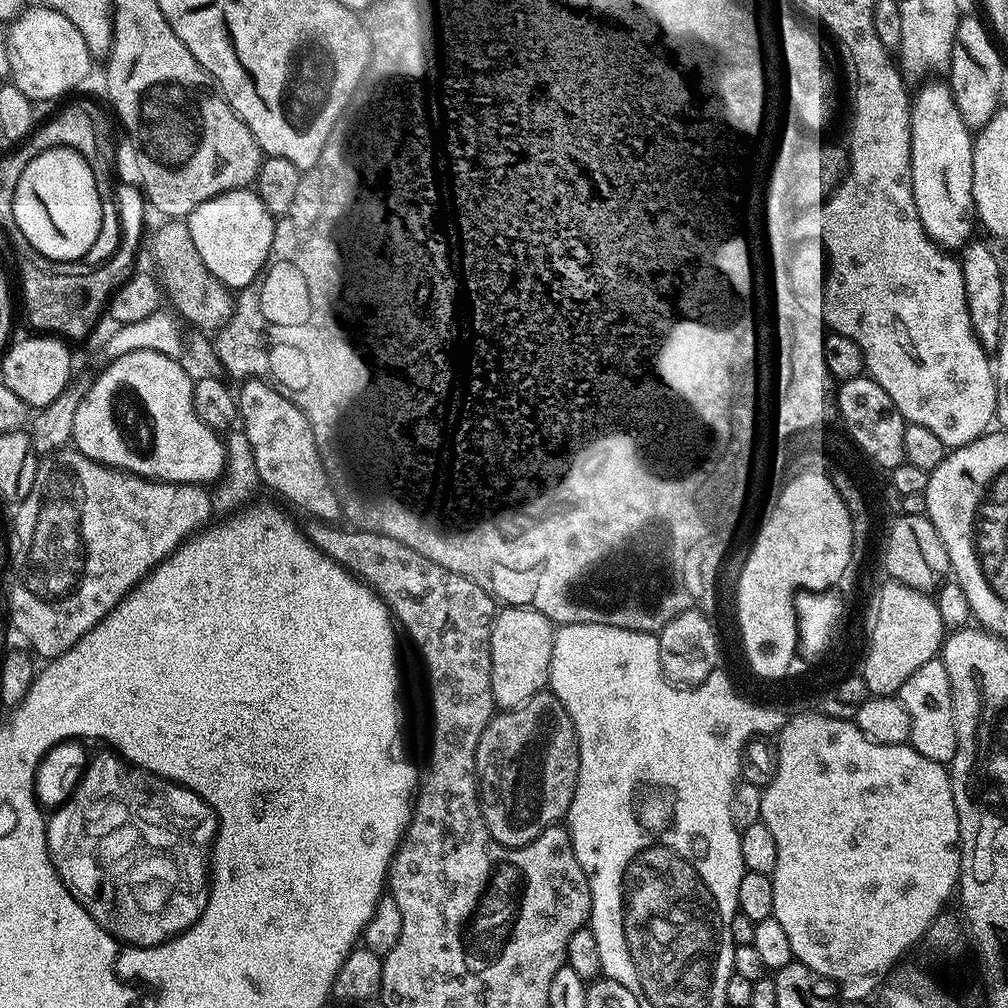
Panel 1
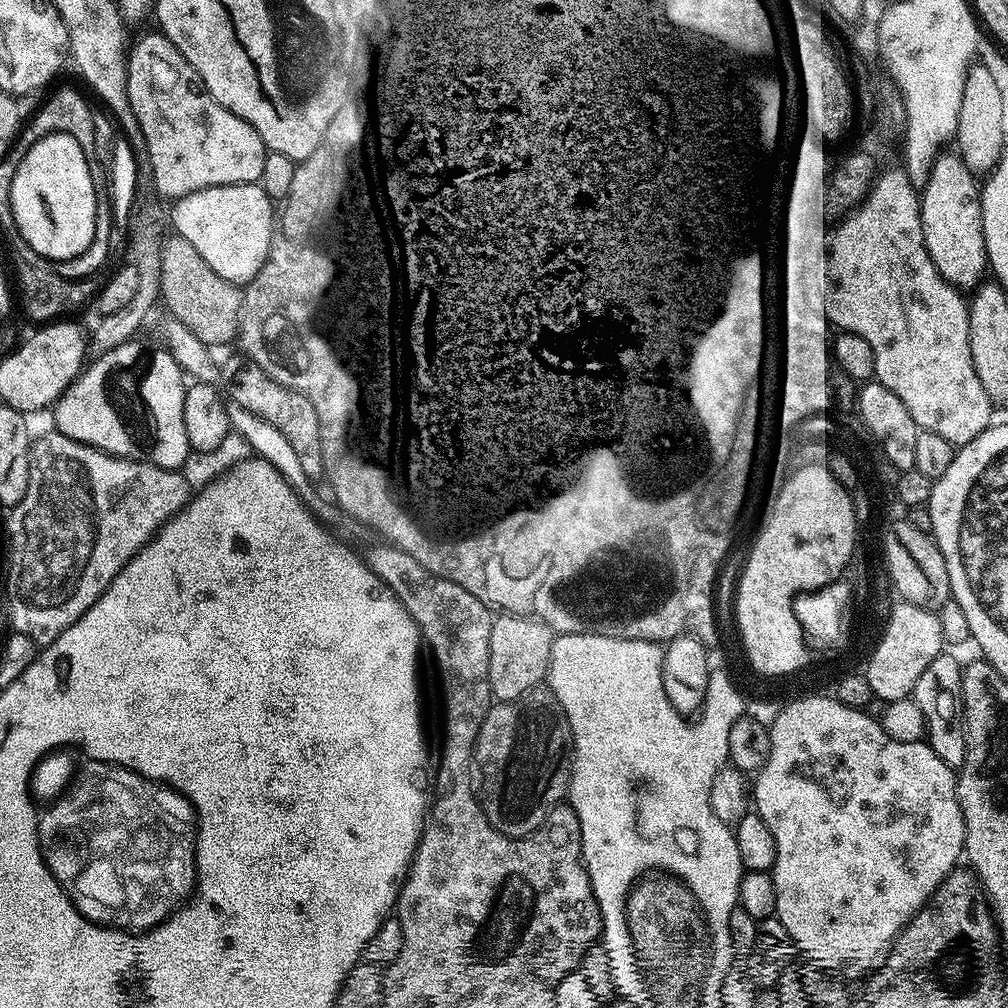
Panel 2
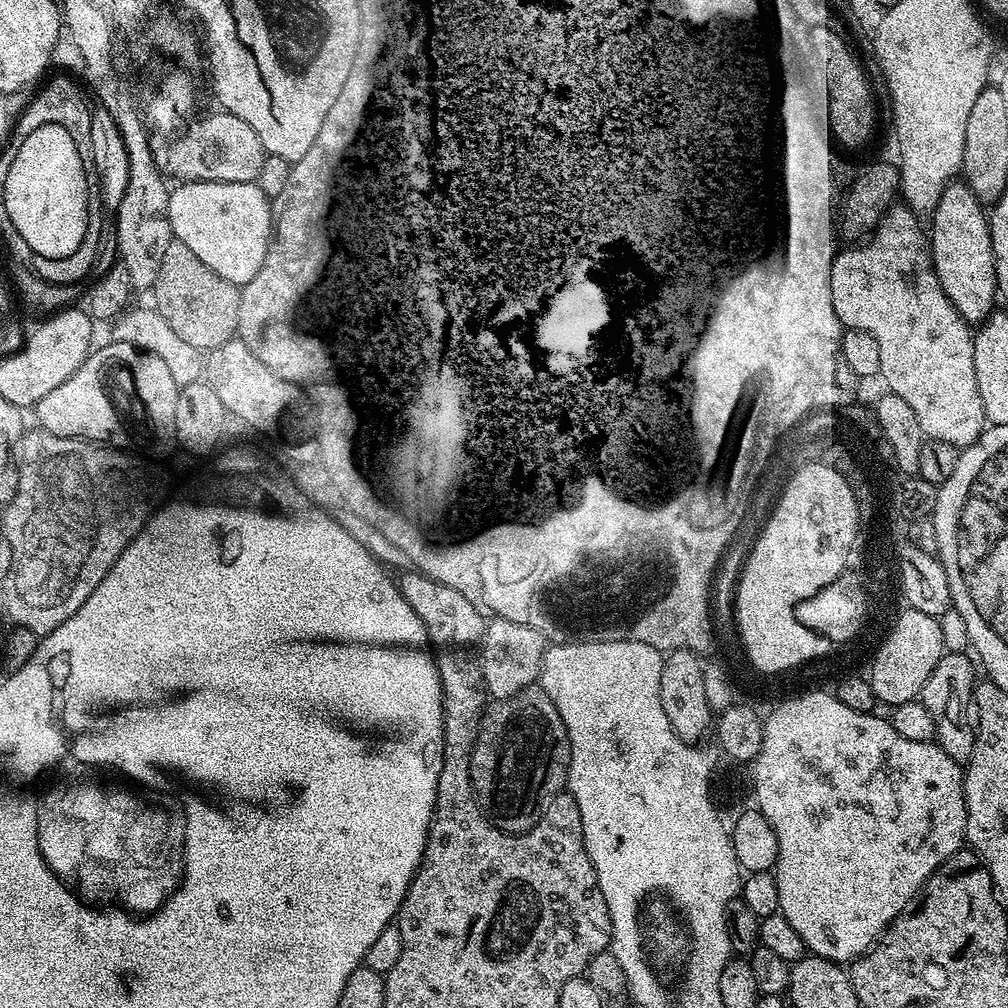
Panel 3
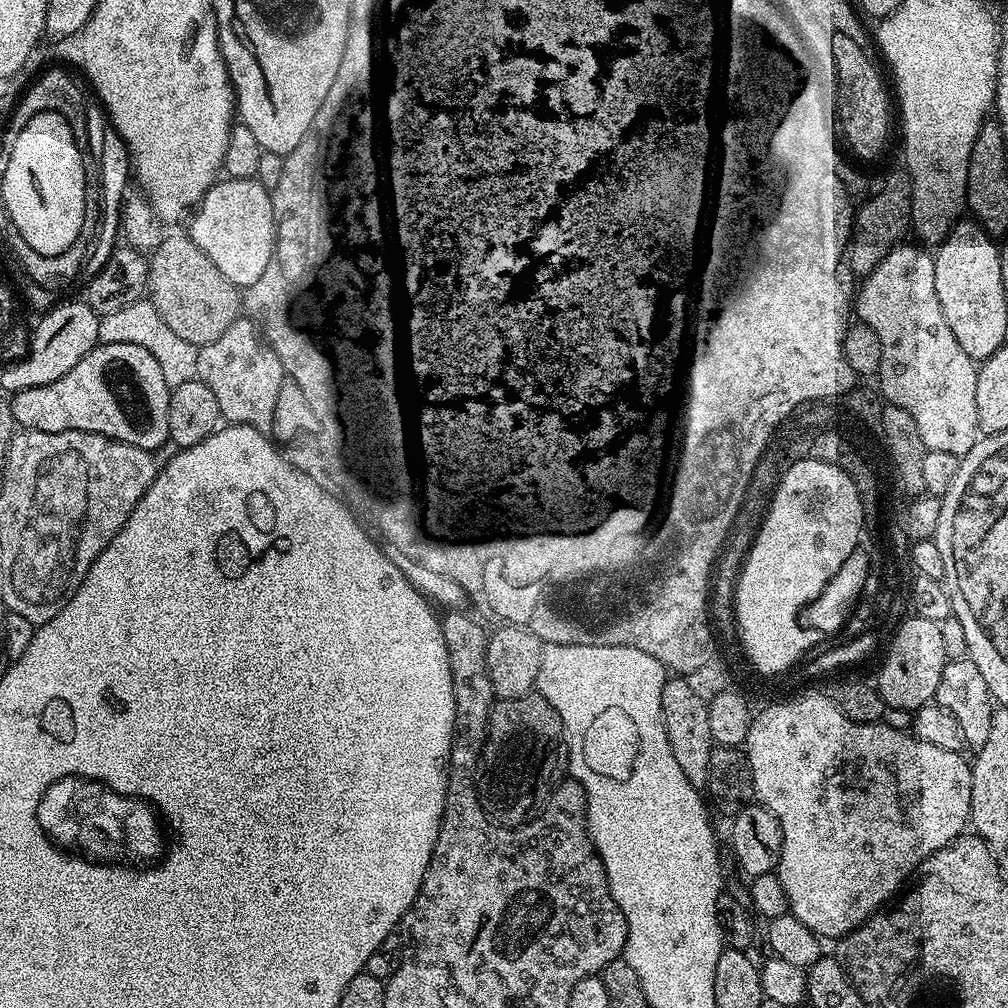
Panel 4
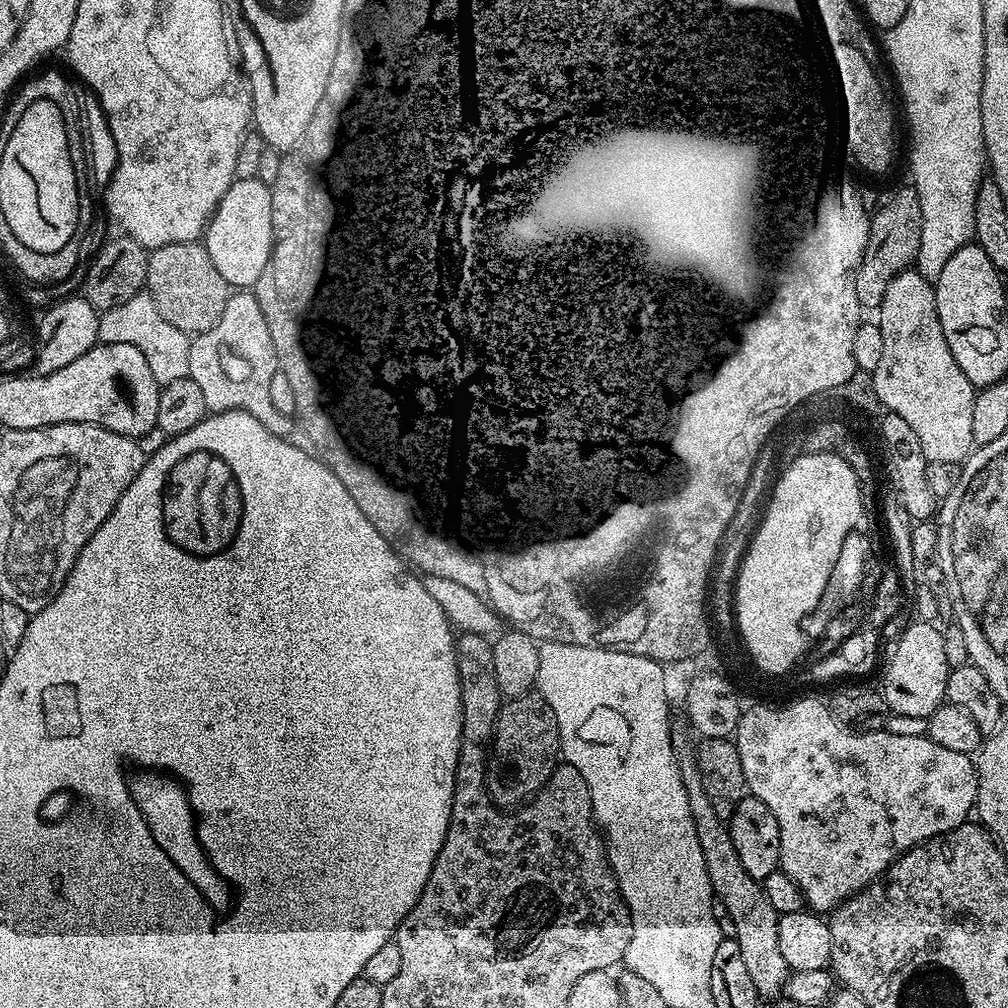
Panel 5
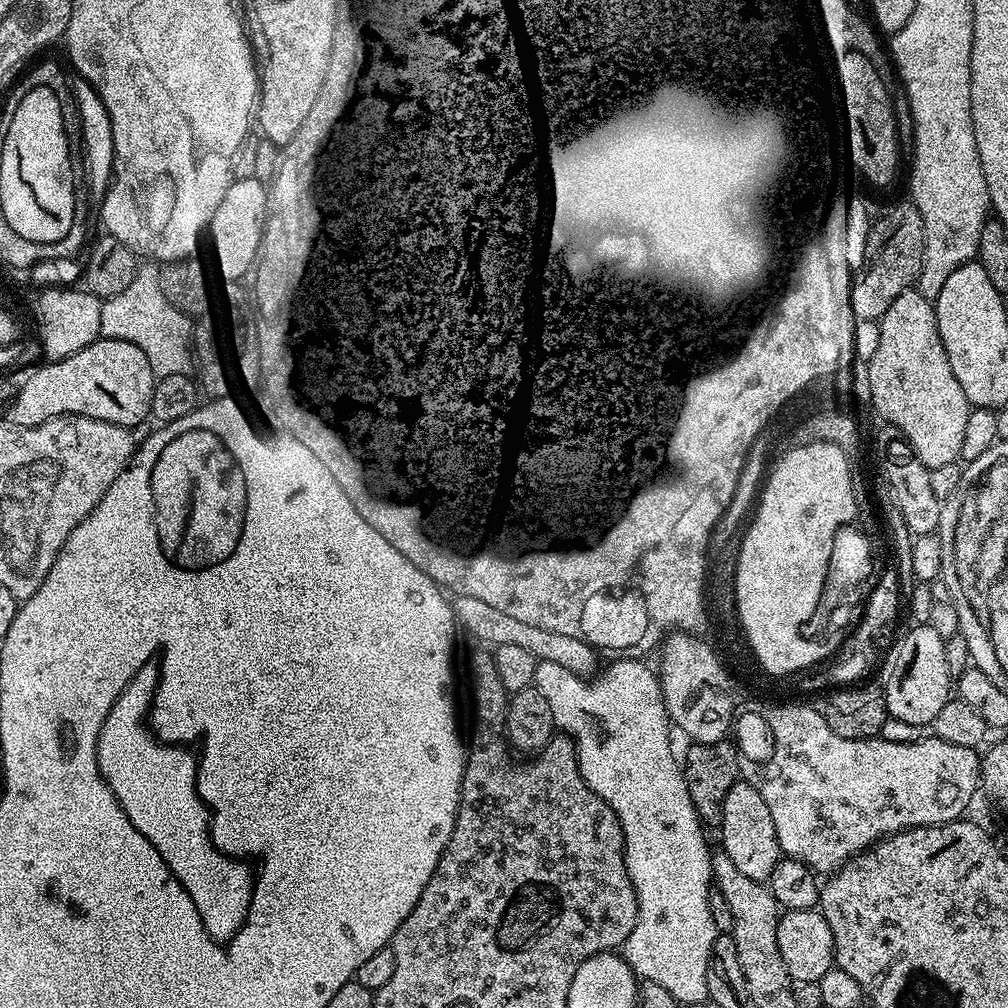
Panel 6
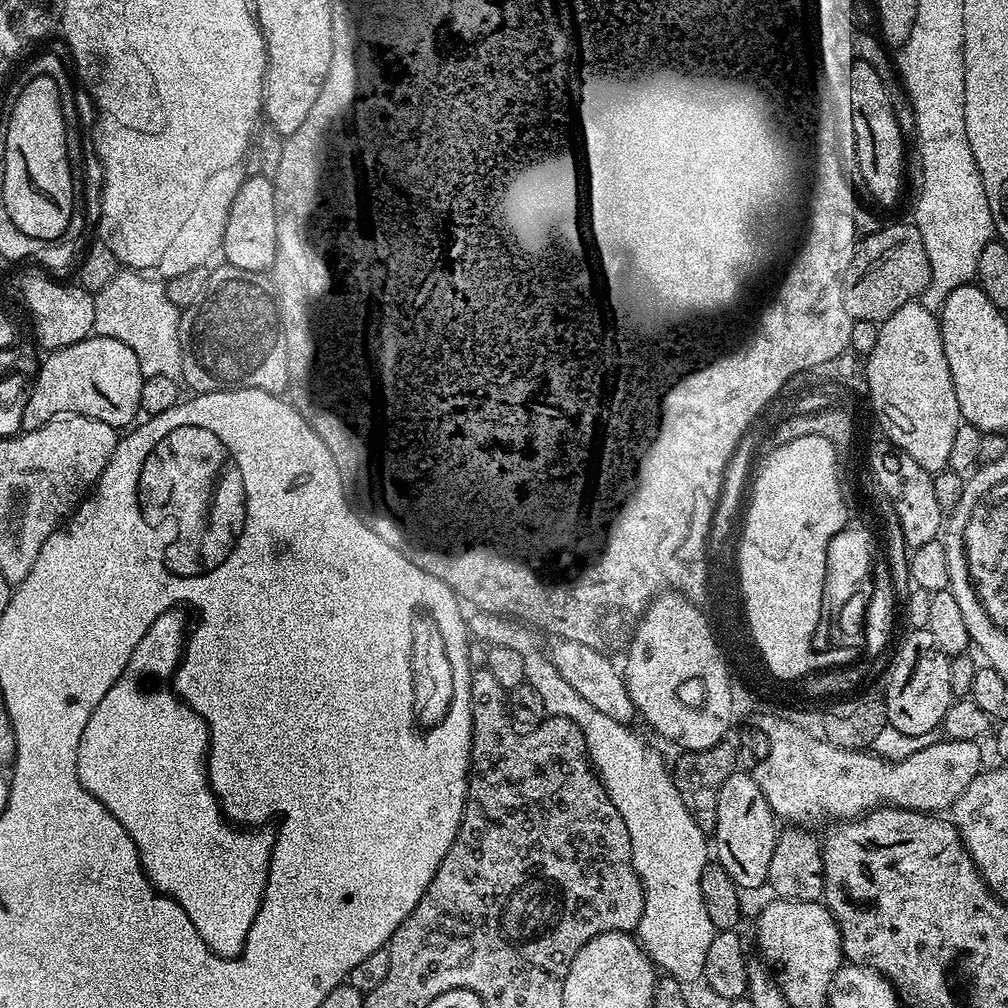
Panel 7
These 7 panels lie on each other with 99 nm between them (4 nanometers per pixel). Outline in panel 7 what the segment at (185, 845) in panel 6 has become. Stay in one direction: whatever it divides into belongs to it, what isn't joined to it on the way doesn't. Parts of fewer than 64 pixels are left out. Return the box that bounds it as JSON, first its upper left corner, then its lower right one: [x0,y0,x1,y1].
[76,610,274,958]

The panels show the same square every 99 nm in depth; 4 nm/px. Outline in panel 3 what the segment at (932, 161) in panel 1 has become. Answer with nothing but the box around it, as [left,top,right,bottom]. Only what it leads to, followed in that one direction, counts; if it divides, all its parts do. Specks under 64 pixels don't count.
[930,182,998,325]

